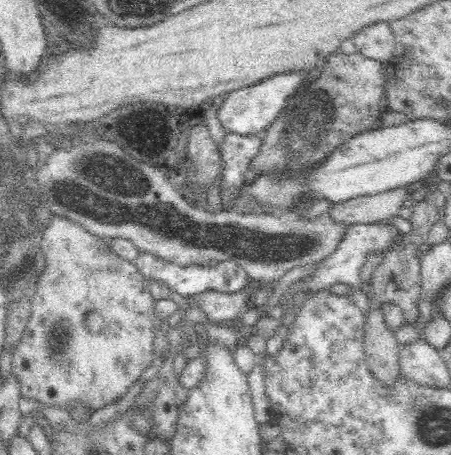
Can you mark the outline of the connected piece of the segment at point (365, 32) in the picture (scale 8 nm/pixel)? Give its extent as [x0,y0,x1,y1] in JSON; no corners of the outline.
[353,21,395,62]

